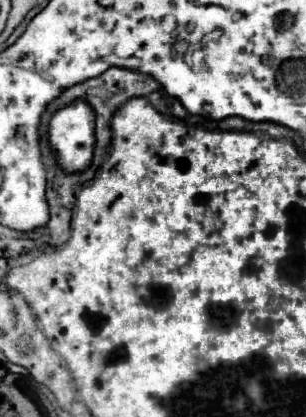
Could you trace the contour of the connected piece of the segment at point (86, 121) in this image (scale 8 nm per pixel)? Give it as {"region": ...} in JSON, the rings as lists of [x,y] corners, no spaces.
{"region":[[[85,100],[57,110],[49,124],[49,146],[67,172],[85,170],[93,158],[95,114]]]}

